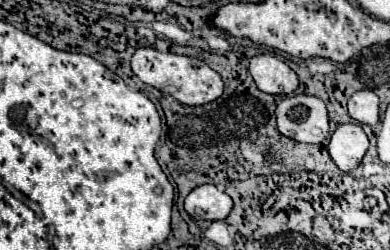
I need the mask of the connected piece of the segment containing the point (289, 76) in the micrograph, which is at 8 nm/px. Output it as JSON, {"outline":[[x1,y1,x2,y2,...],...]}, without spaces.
{"outline":[[267,54,253,56,251,64,249,64,249,72,251,72,257,88,267,94,287,96,287,94,295,92,295,88,299,86,297,74,283,60,275,58,275,56,267,56]]}

